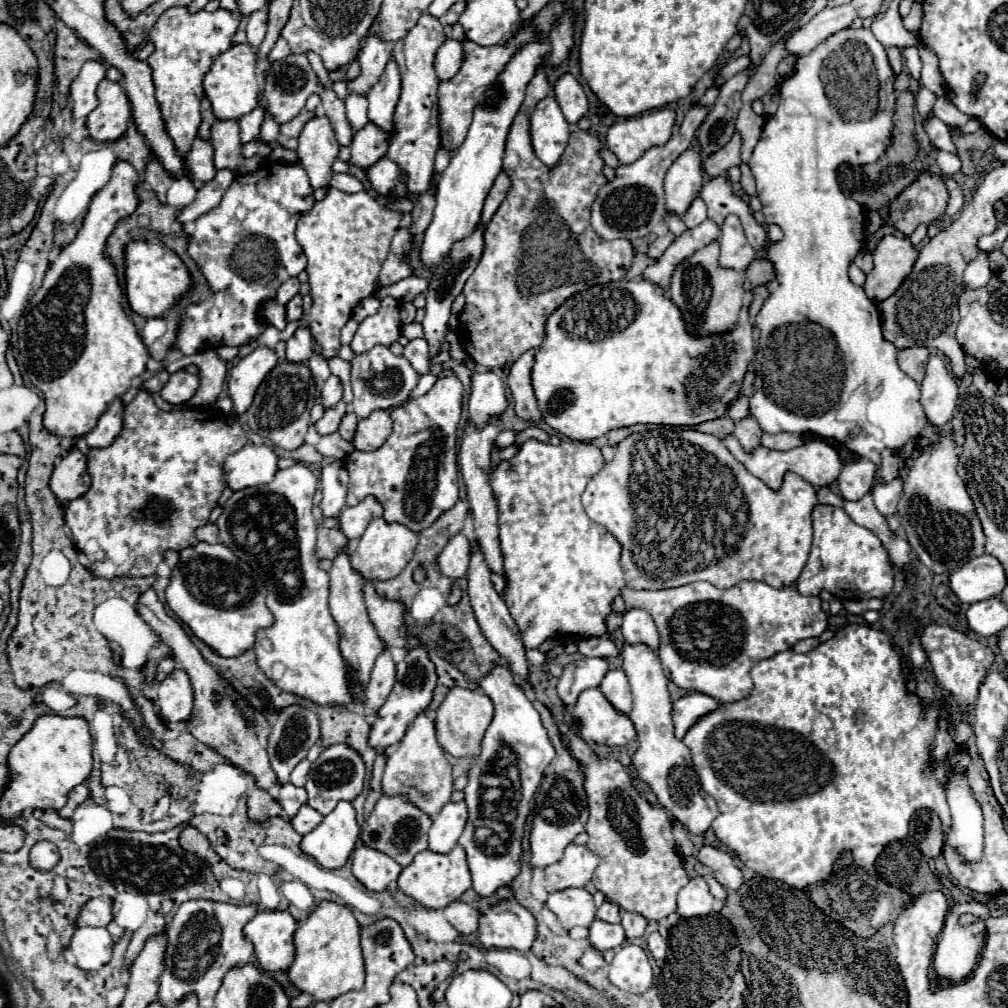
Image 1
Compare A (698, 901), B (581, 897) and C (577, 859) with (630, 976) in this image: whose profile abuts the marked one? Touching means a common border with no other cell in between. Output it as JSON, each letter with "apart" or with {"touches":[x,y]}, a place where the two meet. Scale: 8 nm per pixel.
{"A":"apart","B":"apart","C":"apart"}

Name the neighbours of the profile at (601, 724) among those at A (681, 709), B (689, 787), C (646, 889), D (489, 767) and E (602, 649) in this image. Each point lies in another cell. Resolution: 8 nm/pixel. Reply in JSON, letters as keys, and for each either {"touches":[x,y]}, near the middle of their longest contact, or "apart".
{"A":"apart","B":{"touches":[634,727]},"C":{"touches":[584,739]},"D":"apart","E":"apart"}

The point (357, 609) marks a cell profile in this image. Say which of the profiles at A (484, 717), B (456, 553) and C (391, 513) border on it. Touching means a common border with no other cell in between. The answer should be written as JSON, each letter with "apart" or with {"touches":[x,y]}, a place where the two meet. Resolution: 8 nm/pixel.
{"A":"apart","B":"apart","C":"apart"}

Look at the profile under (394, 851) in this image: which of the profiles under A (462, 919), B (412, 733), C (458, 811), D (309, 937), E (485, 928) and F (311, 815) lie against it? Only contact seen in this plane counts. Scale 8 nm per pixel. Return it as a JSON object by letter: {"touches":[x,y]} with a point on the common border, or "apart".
{"A":"apart","B":{"touches":[411,801]},"C":{"touches":[427,833]},"D":"apart","E":"apart","F":"apart"}

